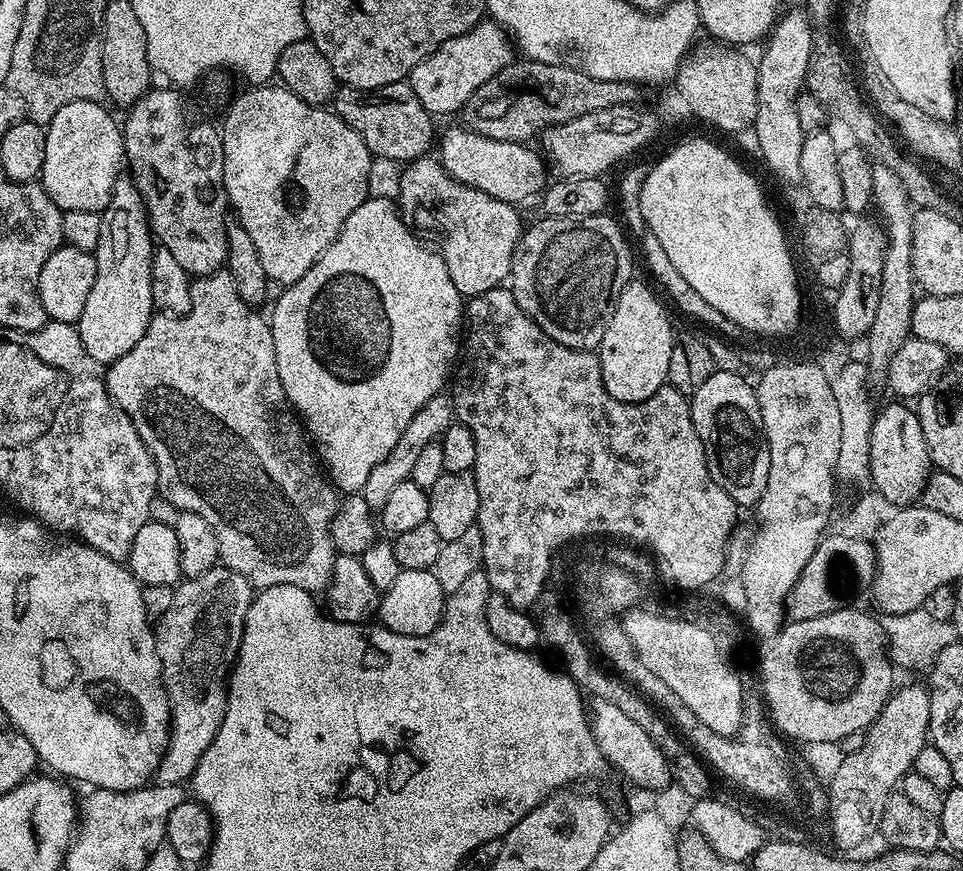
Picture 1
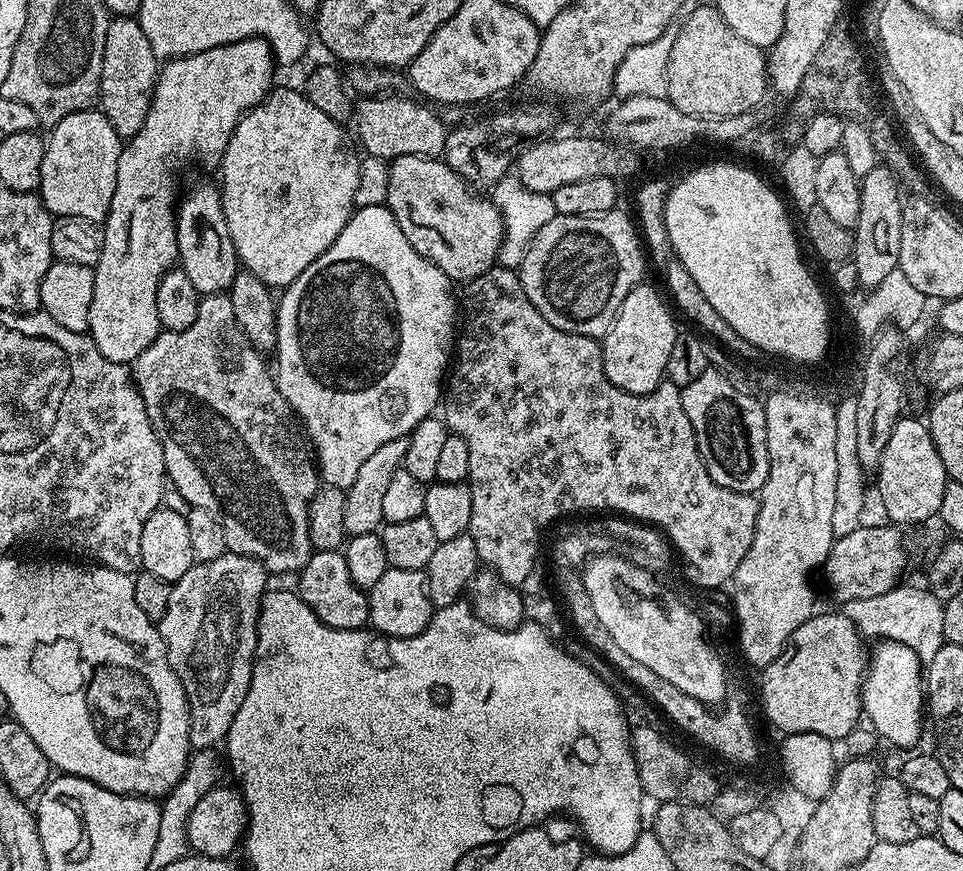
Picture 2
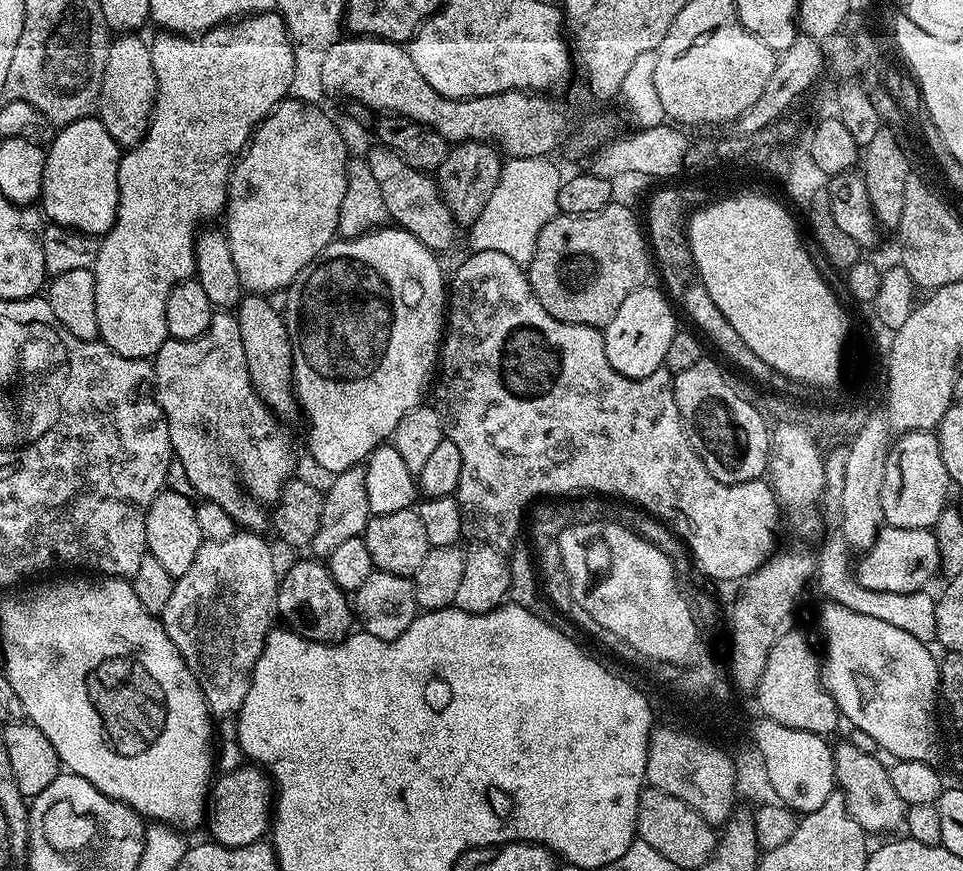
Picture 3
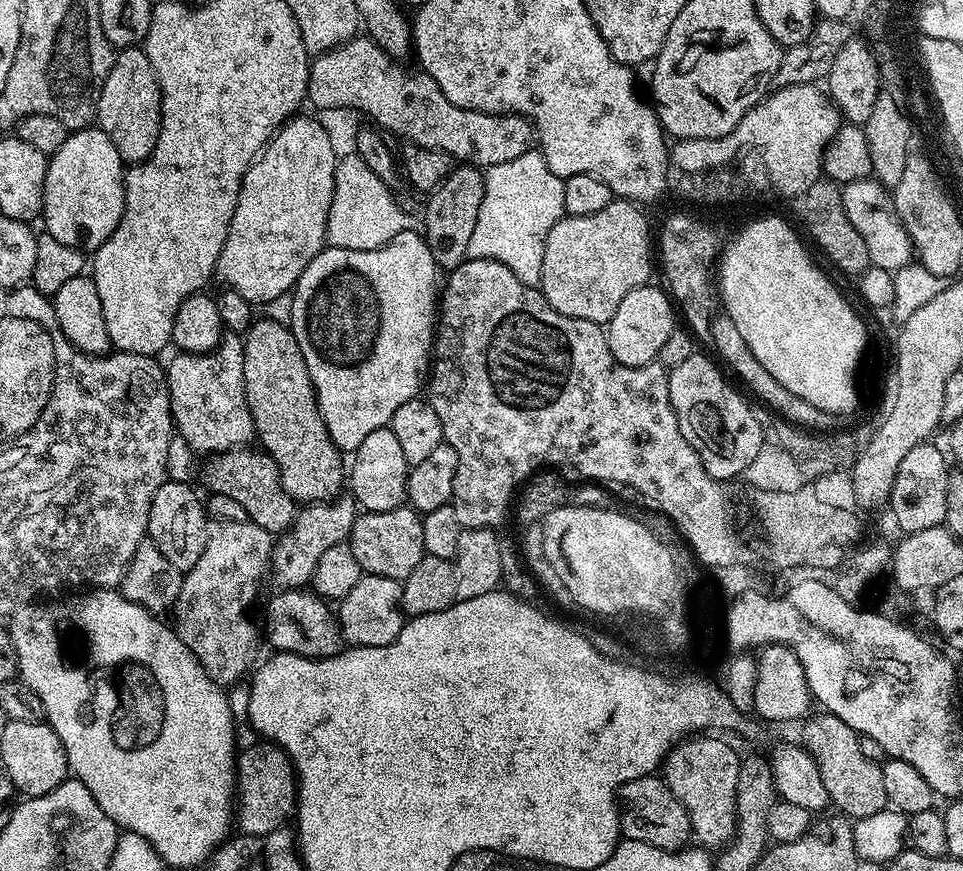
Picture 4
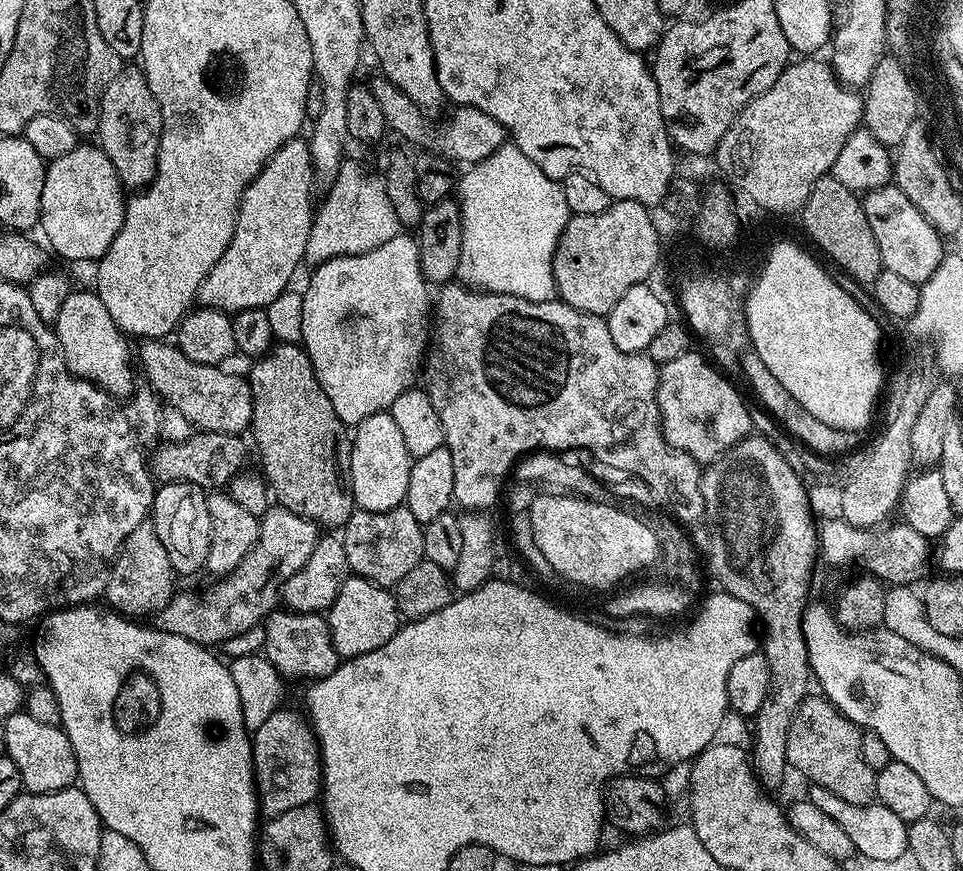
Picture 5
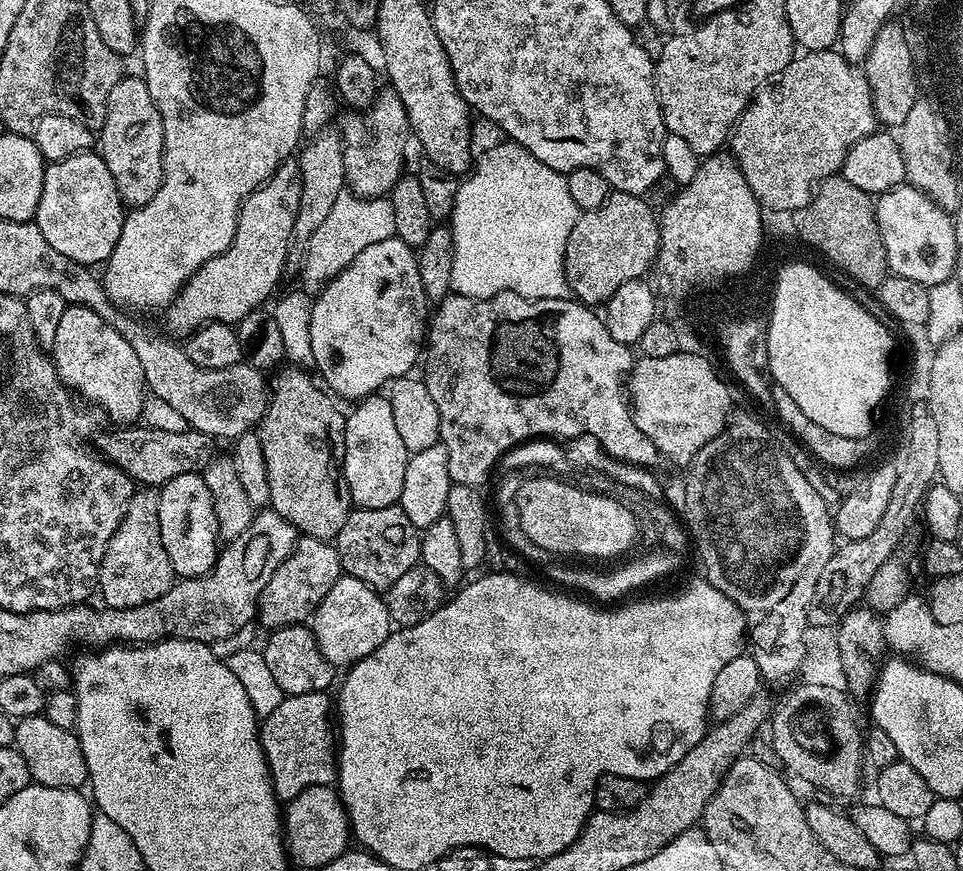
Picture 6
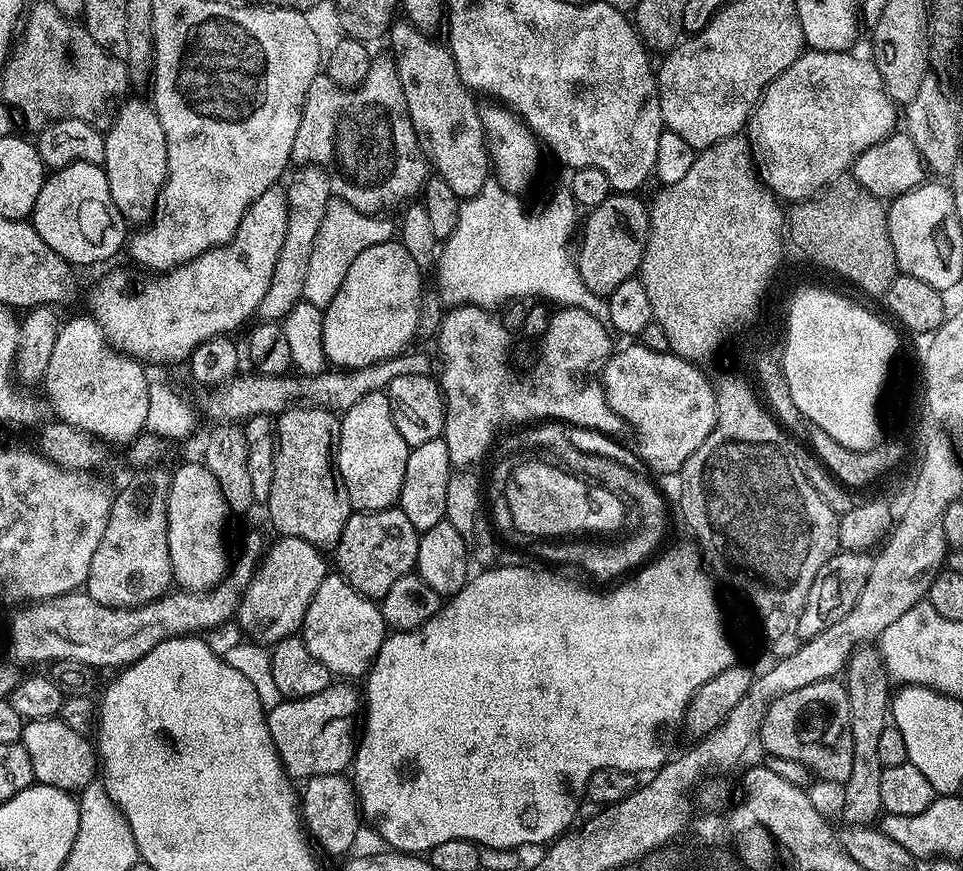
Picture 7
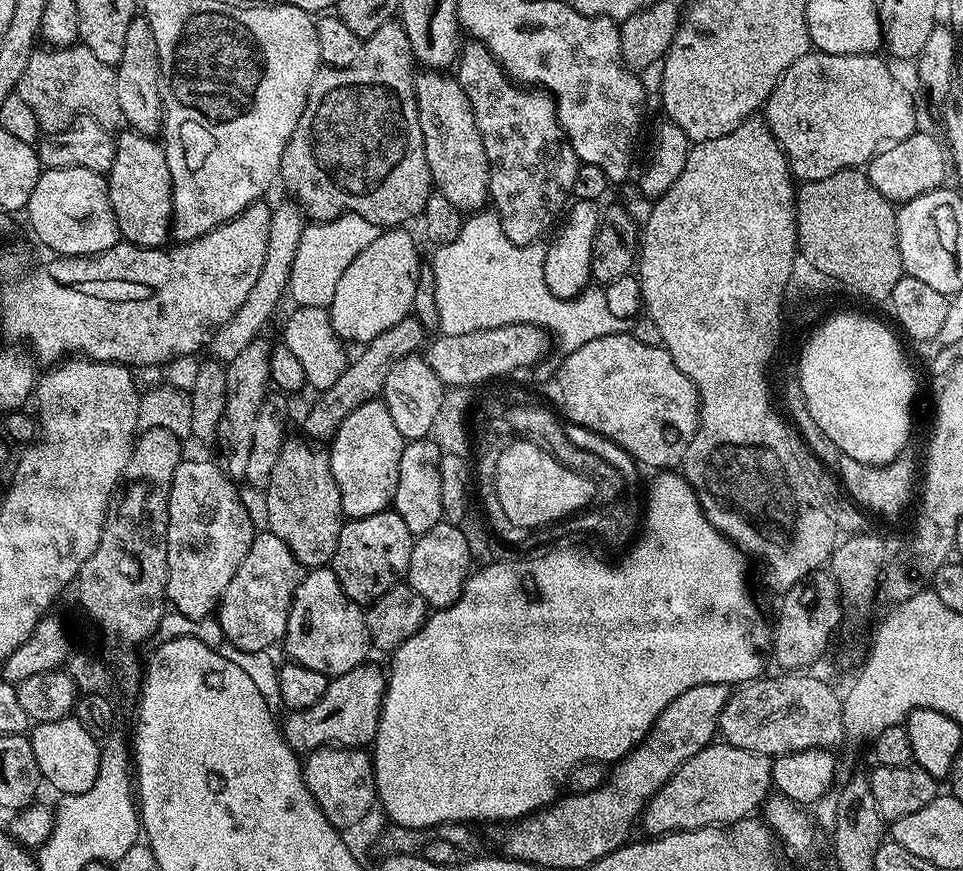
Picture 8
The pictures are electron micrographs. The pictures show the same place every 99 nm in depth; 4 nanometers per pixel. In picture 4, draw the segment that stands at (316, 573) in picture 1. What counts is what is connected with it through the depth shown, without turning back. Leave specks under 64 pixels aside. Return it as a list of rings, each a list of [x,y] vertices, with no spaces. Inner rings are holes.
[[[225,331],[220,345],[209,352],[177,351],[176,357],[166,364],[168,397],[172,407],[172,423],[175,431],[186,440],[193,453],[207,458],[217,452],[227,452],[233,446],[248,446],[257,439],[256,427],[246,402],[242,378],[243,339],[235,332]]]

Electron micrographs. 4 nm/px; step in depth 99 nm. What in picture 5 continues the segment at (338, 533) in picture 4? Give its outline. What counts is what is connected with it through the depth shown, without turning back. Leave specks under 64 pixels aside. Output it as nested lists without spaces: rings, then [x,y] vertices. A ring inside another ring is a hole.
[[[279,506],[269,507],[260,520],[260,533],[254,542],[252,549],[238,562],[238,566],[233,572],[228,573],[216,585],[209,590],[205,596],[199,596],[196,592],[177,591],[161,612],[155,613],[154,624],[162,632],[178,634],[182,638],[190,638],[190,642],[198,642],[205,646],[216,646],[223,640],[232,640],[235,636],[240,636],[243,632],[248,632],[252,627],[259,625],[277,607],[282,596],[284,584],[302,566],[306,566],[306,558],[314,554],[314,546],[318,539],[318,526],[298,514]]]

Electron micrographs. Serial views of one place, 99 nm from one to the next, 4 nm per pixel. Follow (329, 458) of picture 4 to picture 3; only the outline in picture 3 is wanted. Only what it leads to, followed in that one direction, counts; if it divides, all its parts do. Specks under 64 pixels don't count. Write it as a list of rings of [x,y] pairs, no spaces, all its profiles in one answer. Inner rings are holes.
[[[245,294],[234,309],[238,330],[242,334],[242,350],[246,350],[246,370],[250,370],[250,382],[266,407],[277,417],[292,416],[298,412],[296,389],[292,382],[292,343],[288,333],[288,321],[274,306],[267,295]]]

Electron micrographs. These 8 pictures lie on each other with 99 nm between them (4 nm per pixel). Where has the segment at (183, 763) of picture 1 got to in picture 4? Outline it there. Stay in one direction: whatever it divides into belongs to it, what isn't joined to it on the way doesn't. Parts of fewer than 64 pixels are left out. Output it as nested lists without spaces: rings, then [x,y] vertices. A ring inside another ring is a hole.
[[[218,520],[209,523],[206,546],[202,550],[202,558],[194,562],[194,566],[189,572],[184,573],[182,590],[178,590],[178,598],[174,605],[176,612],[176,624],[174,630],[178,638],[198,658],[202,670],[221,686],[236,686],[241,683],[244,675],[249,675],[253,667],[252,659],[256,656],[256,647],[262,644],[262,636],[258,631],[258,624],[252,621],[252,616],[248,611],[252,608],[252,603],[256,600],[256,595],[260,592],[260,579],[265,579],[272,563],[272,550],[274,547],[273,533],[262,530],[262,526],[252,523],[251,520],[242,522],[226,522]]]

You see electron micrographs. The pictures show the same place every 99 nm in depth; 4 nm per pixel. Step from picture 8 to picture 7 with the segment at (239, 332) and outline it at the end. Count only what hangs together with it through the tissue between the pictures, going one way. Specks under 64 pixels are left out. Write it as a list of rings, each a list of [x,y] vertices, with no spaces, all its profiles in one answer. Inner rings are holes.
[[[300,166],[291,173],[292,181],[286,184],[288,209],[286,210],[286,238],[282,238],[282,250],[278,250],[278,262],[274,262],[274,274],[270,277],[270,290],[262,297],[256,308],[256,316],[264,322],[280,322],[296,304],[304,298],[303,284],[306,283],[306,270],[310,263],[310,250],[314,250],[314,237],[318,226],[322,226],[322,214],[333,199],[332,188],[323,169]]]

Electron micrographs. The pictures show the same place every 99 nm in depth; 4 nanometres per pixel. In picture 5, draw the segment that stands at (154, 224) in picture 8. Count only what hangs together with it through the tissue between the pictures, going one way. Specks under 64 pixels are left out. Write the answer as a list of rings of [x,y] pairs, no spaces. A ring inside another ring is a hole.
[[[121,67],[100,99],[98,146],[114,162],[121,184],[128,190],[143,190],[156,177],[156,159],[162,134],[162,110],[139,67]]]

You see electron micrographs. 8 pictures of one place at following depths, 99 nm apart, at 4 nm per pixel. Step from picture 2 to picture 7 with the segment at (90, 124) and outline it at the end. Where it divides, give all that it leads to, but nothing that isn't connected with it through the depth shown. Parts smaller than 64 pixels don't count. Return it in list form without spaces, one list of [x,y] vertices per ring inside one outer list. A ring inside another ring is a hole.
[[[78,162],[55,169],[45,179],[38,202],[34,202],[30,223],[54,254],[60,255],[72,266],[100,264],[126,244],[126,221],[122,214],[118,214],[118,206],[112,204],[110,186],[99,164]]]

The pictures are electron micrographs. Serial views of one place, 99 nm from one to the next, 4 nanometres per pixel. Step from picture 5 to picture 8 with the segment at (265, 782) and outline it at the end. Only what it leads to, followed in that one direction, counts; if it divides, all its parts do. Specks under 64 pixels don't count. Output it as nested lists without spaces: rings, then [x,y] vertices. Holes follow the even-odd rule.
[[[365,662],[354,666],[354,670],[346,670],[346,674],[333,676],[328,681],[326,694],[314,702],[304,712],[288,712],[285,720],[282,720],[282,731],[284,741],[289,744],[297,753],[307,754],[316,748],[335,746],[338,748],[364,748],[371,745],[376,738],[380,711],[384,708],[384,686],[386,683],[386,672],[383,667]]]

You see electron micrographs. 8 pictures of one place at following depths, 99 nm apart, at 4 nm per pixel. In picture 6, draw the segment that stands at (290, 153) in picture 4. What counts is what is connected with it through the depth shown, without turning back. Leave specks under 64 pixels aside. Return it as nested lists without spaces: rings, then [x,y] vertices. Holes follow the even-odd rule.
[[[289,158],[274,170],[274,174],[260,188],[256,188],[240,207],[236,219],[236,233],[234,242],[218,258],[210,258],[185,282],[180,293],[176,295],[166,309],[168,328],[173,337],[187,338],[204,324],[239,324],[246,314],[257,311],[260,304],[280,284],[280,276],[285,275],[284,264],[288,261],[288,250],[293,247],[292,231],[294,218],[298,214],[298,202],[302,202],[302,174],[300,165],[295,159]]]

